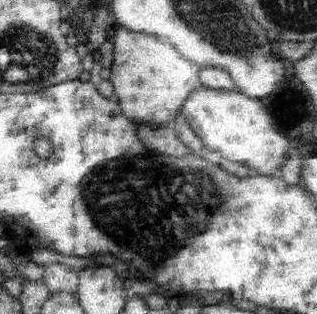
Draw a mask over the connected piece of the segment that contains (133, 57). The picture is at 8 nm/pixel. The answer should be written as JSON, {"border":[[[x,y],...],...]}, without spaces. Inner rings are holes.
{"border":[[[115,24],[111,37],[114,50],[109,80],[113,84],[113,97],[121,106],[124,116],[127,116],[135,125],[151,126],[154,130],[160,130],[160,128],[169,125],[172,127],[192,92],[201,86],[198,76],[200,68],[180,58],[179,54],[169,44],[160,42],[154,36],[132,32],[119,24]]]}

